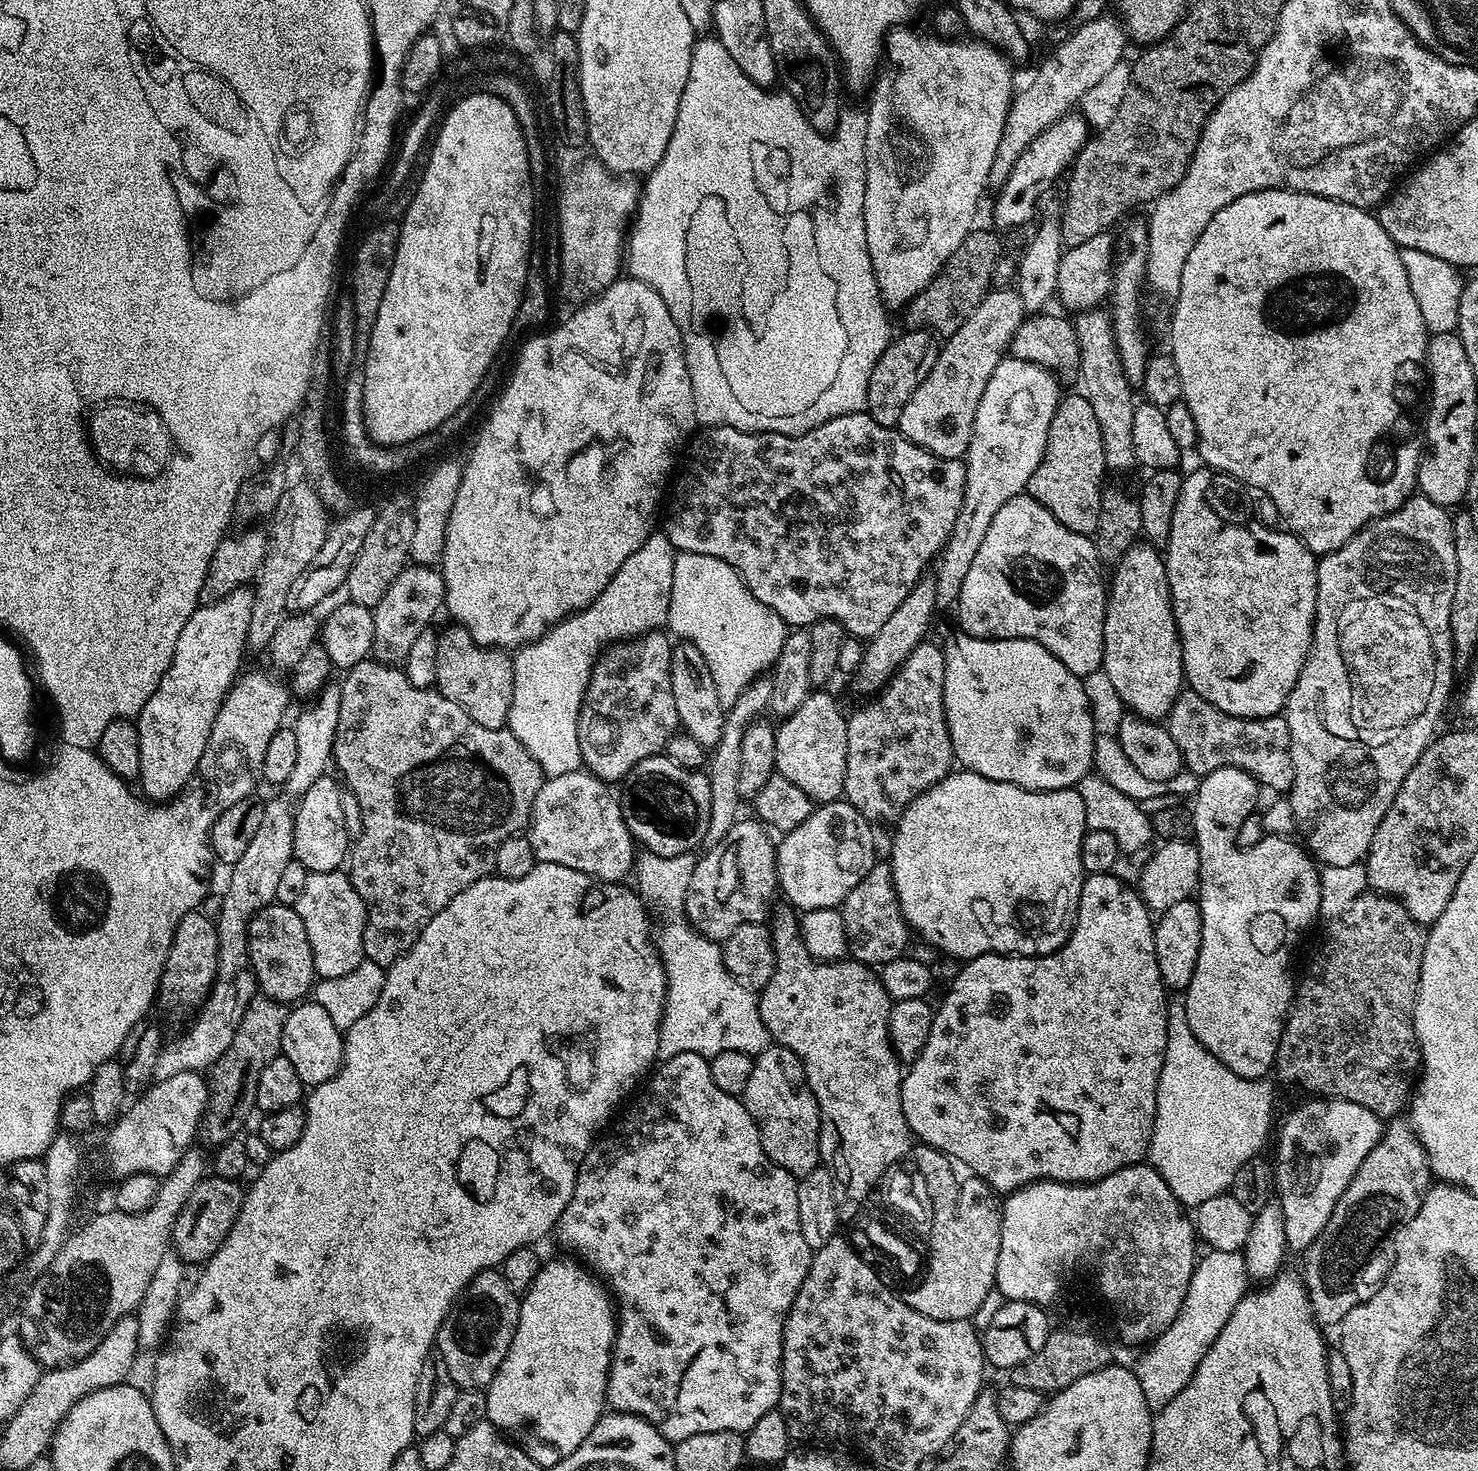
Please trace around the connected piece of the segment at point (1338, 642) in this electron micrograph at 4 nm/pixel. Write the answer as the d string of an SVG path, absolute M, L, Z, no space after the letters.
M1413 494L1398 510L1389 516L1372 519L1360 532L1345 542L1338 550L1325 552L1316 565L1316 625L1312 628L1312 649L1308 651L1302 674L1286 705L1286 719L1290 734L1290 754L1292 755L1292 787L1287 800L1292 807L1295 827L1304 835L1303 843L1307 851L1321 865L1329 868L1354 866L1367 857L1370 842L1378 830L1378 822L1386 814L1390 802L1398 794L1406 774L1418 762L1437 735L1436 723L1448 704L1448 694L1452 690L1454 673L1454 653L1450 634L1450 602L1454 602L1454 578L1458 578L1458 565L1454 562L1454 534L1452 516L1449 509L1430 502L1430 498Z

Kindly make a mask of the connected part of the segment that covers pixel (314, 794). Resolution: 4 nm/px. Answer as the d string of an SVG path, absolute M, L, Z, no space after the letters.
M325 774L322 778L318 778L318 782L314 782L314 786L310 786L310 790L306 790L306 794L302 794L298 798L294 811L294 850L292 851L294 859L302 862L302 866L306 866L308 872L334 872L341 867L340 864L345 863L346 857L350 852L350 841L347 838L345 829L345 819L342 818L342 788L339 783L335 784L331 780L331 775Z

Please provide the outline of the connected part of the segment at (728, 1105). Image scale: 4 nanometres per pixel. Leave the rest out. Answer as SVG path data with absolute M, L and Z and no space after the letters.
M679 1052L674 1054L674 1058L663 1061L643 1081L634 1099L619 1113L620 1121L618 1116L615 1123L593 1143L580 1163L574 1194L566 1210L562 1210L554 1229L554 1236L560 1239L561 1246L569 1248L573 1257L583 1261L601 1281L606 1282L618 1309L616 1345L612 1348L612 1365L608 1371L607 1403L617 1412L640 1416L673 1442L707 1432L747 1434L762 1414L773 1411L779 1405L784 1323L806 1278L814 1251L806 1246L806 1238L802 1238L802 1222L798 1222L797 1177L768 1157L758 1126L754 1118L750 1118L743 1099L726 1094L726 1090L718 1090L708 1061L706 1056Z

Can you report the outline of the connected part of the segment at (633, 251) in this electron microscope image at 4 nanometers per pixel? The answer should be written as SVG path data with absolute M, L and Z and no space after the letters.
M705 34L697 39L692 48L690 74L686 74L686 90L682 90L682 102L678 102L674 134L670 134L662 162L647 173L643 181L640 203L626 236L626 272L631 279L646 282L658 290L658 294L662 294L662 302L666 302L666 310L670 310L674 322L678 322L690 386L694 390L696 419L701 425L725 424L743 432L801 436L803 432L822 426L827 420L867 409L867 383L890 339L889 313L880 297L874 266L866 246L864 131L868 125L867 115L861 109L859 112L856 108L845 107L840 113L835 132L824 135L807 121L794 98L784 90L776 91L750 82L750 78L738 70L738 62L726 54L726 46L722 46L715 35Z

